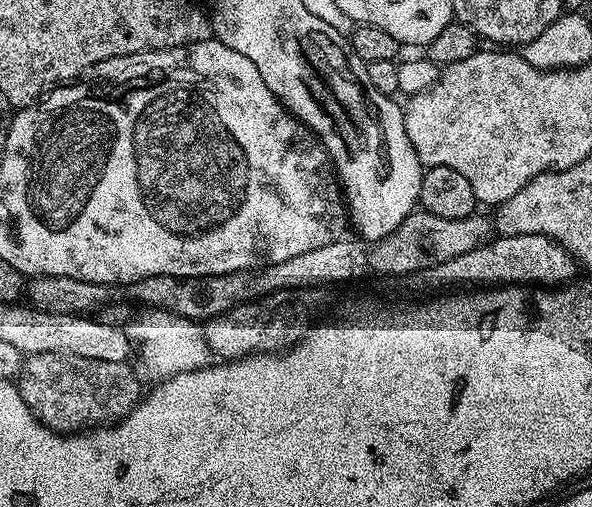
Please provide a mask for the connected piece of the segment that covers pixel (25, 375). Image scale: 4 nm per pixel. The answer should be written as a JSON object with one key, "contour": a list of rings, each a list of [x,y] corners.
{"contour":[[[31,353],[24,358],[19,388],[30,411],[48,429],[53,429],[56,433],[79,433],[90,427],[104,427],[125,420],[125,416],[142,400],[142,378],[138,370],[134,366],[133,370],[131,366],[132,364],[123,361],[107,363],[103,359],[83,359],[62,353]]]}

